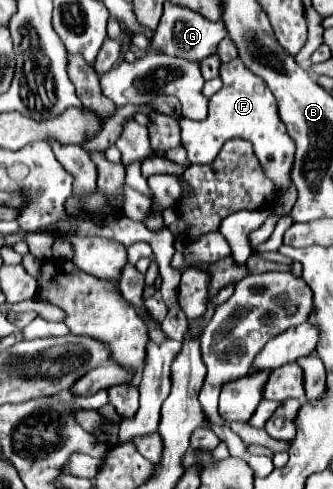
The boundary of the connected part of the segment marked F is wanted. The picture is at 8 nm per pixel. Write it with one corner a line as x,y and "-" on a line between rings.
233,59
219,67
223,87
209,99
209,115
205,121
181,119
181,141
189,153
191,163
211,163
221,147
235,137
243,137
253,143
255,155
267,169
267,175
277,183
279,193
285,193
289,185
289,171
293,165
293,139
289,139
285,125
277,115
277,103
263,79
253,75
241,59

